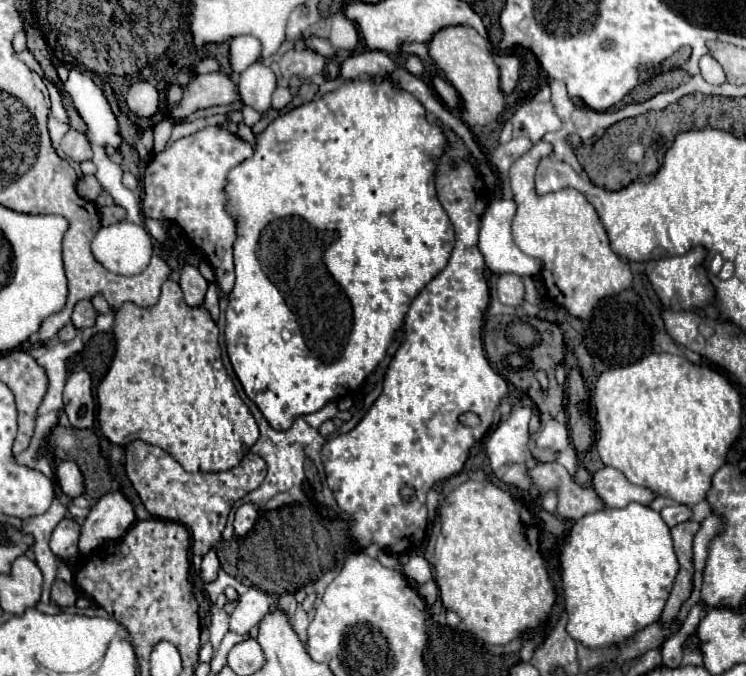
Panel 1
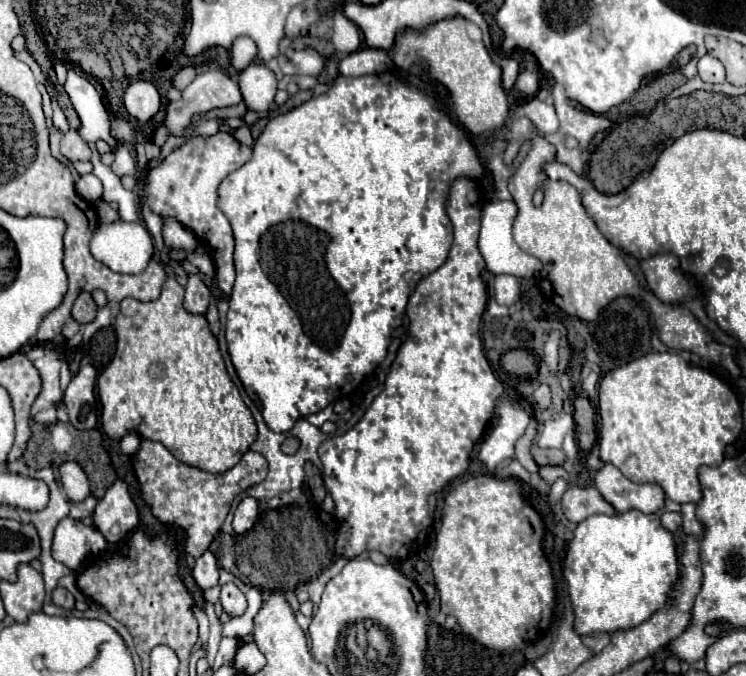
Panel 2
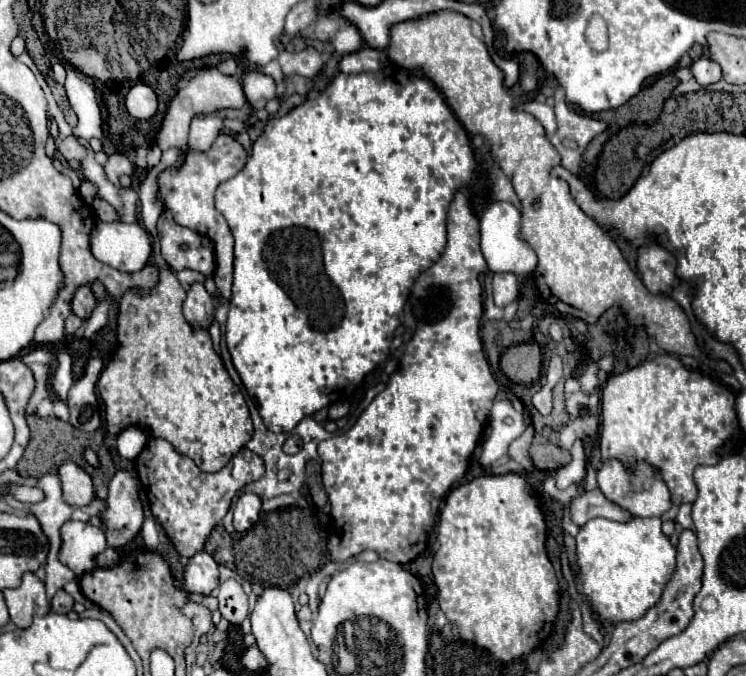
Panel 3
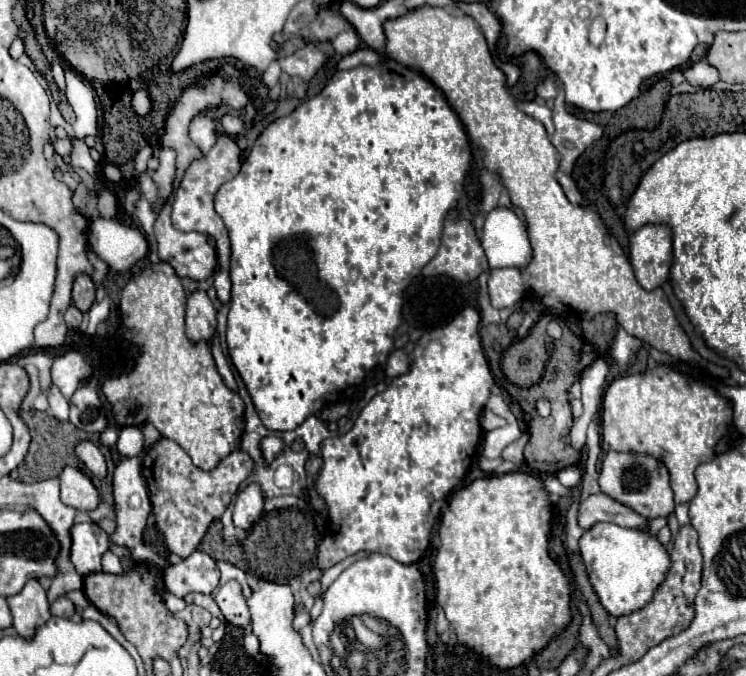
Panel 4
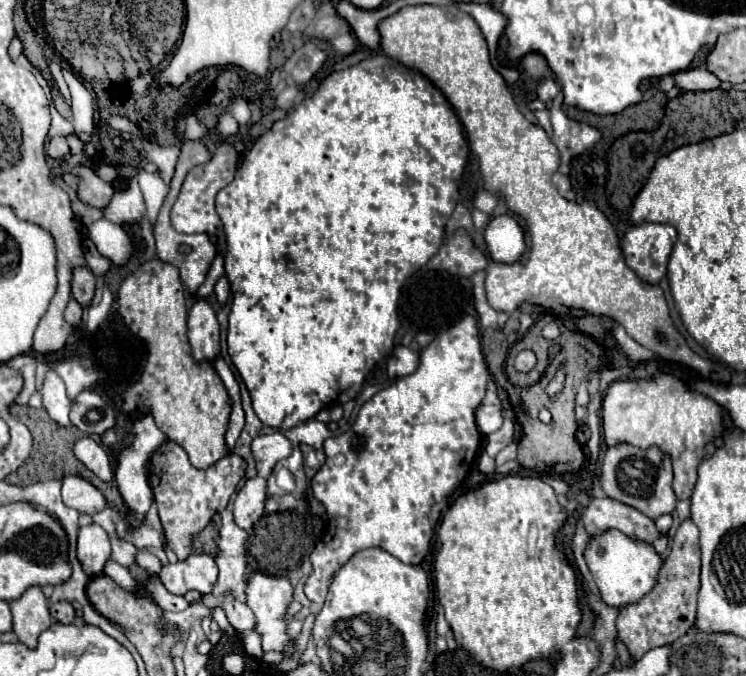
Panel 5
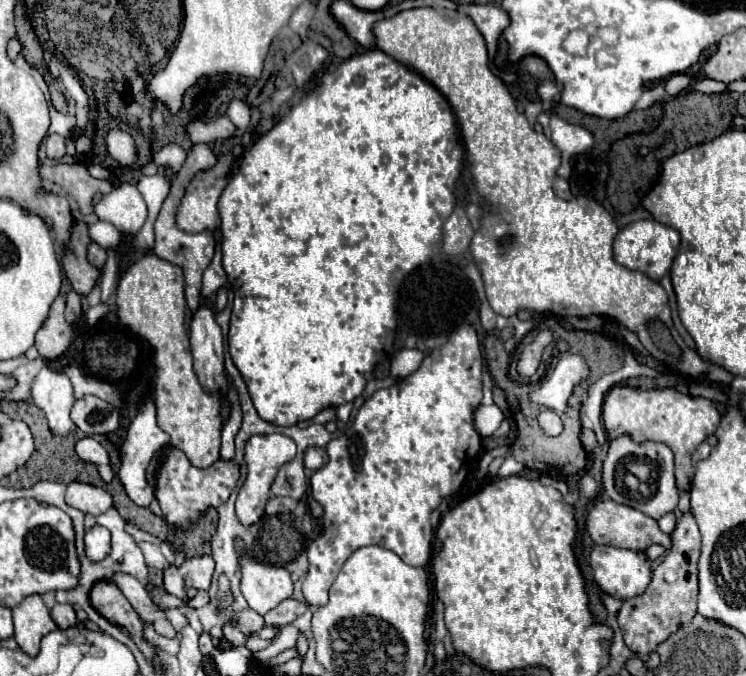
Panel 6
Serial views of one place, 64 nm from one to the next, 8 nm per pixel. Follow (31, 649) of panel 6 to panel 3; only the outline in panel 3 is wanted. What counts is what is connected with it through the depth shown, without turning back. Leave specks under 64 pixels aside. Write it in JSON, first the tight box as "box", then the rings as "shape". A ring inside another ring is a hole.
{"box":[2,572,50,628],"shape":[[[26,572],[18,588],[4,588],[2,594],[10,618],[18,628],[28,628],[34,616],[44,616],[50,610],[44,584],[38,580],[34,572]]]}

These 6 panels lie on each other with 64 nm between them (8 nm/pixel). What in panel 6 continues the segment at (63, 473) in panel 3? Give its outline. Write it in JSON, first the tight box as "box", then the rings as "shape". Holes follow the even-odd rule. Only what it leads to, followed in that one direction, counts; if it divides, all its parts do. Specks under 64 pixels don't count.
{"box":[66,482,112,514],"shape":[[[70,482],[66,488],[66,504],[72,508],[78,508],[84,514],[104,514],[108,508],[112,508],[112,498],[102,488],[96,488],[92,484],[84,482]]]}

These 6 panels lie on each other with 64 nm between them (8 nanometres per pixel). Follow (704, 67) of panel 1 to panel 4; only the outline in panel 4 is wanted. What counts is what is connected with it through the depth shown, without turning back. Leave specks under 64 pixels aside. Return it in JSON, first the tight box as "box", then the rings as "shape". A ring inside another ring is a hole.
{"box":[684,60,720,88],"shape":[[[700,60],[700,62],[692,64],[690,68],[686,68],[684,76],[692,86],[698,86],[698,88],[710,88],[712,84],[716,84],[720,80],[716,68],[712,68],[706,60]]]}

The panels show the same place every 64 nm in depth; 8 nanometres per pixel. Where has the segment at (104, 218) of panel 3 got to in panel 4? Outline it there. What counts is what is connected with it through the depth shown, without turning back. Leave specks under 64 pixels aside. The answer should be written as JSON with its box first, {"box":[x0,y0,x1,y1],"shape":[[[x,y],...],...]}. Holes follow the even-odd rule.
{"box":[98,192,116,218],"shape":[[[112,192],[98,196],[98,212],[102,218],[116,218],[116,196]]]}

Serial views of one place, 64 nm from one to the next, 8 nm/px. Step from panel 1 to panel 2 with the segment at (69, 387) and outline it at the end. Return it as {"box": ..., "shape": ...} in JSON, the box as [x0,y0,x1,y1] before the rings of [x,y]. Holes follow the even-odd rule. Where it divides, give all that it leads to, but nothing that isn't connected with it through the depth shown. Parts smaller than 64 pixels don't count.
{"box":[64,364,98,430],"shape":[[[82,364],[78,374],[70,380],[64,392],[64,406],[70,416],[70,424],[78,430],[90,430],[96,426],[98,408],[94,398],[96,370],[90,364]]]}

